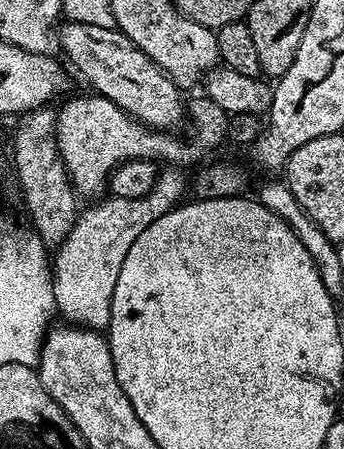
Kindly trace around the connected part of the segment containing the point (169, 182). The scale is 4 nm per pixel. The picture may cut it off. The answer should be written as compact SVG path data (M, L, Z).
M165 167L165 168L162 168L160 170L160 172L158 172L158 174L157 174L157 181L151 187L151 191L147 195L143 195L139 199L123 199L122 197L114 197L112 195L109 195L109 196L106 196L104 199L101 199L101 200L105 200L106 199L106 201L98 200L96 203L93 203L93 204L97 204L98 203L98 205L93 205L93 206L90 207L90 209L82 208L80 210L80 212L78 212L77 222L75 222L73 224L69 234L66 237L64 237L64 239L61 240L61 244L56 246L56 249L55 249L54 253L57 253L57 254L55 254L55 255L52 254L52 257L51 257L51 268L52 268L52 271L53 271L53 294L55 295L55 309L56 309L56 312L58 314L60 314L60 316L61 316L61 313L62 313L63 316L65 316L65 317L62 317L62 318L64 318L64 320L66 322L69 322L69 323L72 323L72 324L75 324L75 325L79 325L83 329L95 329L95 330L98 330L98 331L105 331L105 330L108 330L110 328L111 322L113 320L113 308L111 307L111 299L115 295L115 283L119 283L119 271L123 267L123 259L127 259L127 251L131 251L131 243L135 243L135 239L139 239L139 235L143 235L143 231L147 227L151 227L151 223L155 223L155 219L159 219L165 213L170 213L171 210L176 209L177 206L182 202L182 199L184 198L184 197L181 197L181 196L183 196L184 193L187 193L187 179L186 179L186 183L185 183L184 175L181 174L180 171L177 170L177 169L180 169L180 168L177 168L177 167Z

